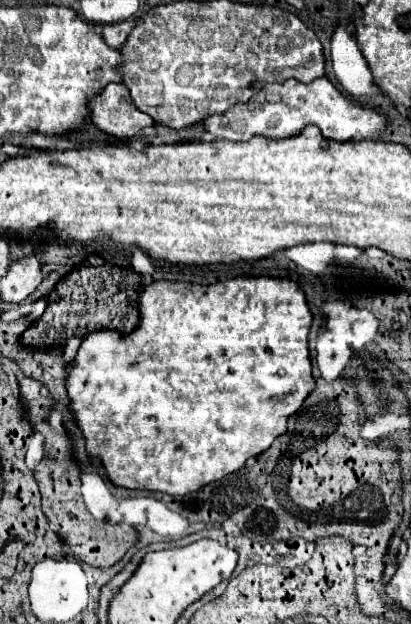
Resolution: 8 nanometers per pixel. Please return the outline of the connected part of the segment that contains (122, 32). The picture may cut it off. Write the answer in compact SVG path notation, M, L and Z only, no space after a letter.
M126 20L126 22L116 22L116 24L106 26L106 30L102 32L104 42L106 44L112 44L114 48L120 48L122 42L124 42L124 38L128 36L130 28L134 28L134 24L136 24L134 20Z

